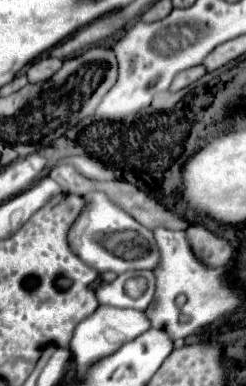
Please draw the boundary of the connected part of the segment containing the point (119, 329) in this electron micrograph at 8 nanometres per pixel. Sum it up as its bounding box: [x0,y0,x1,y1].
[70,304,150,366]

